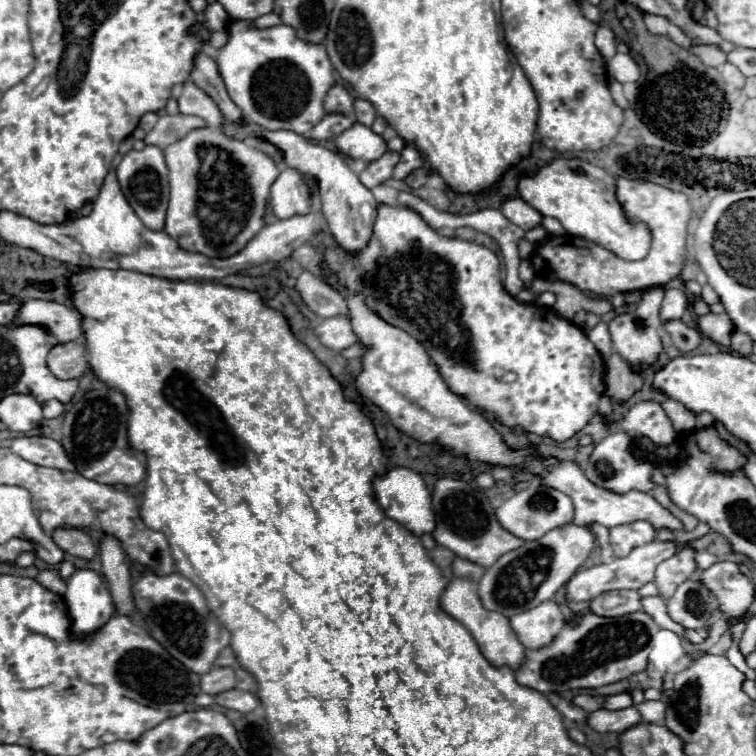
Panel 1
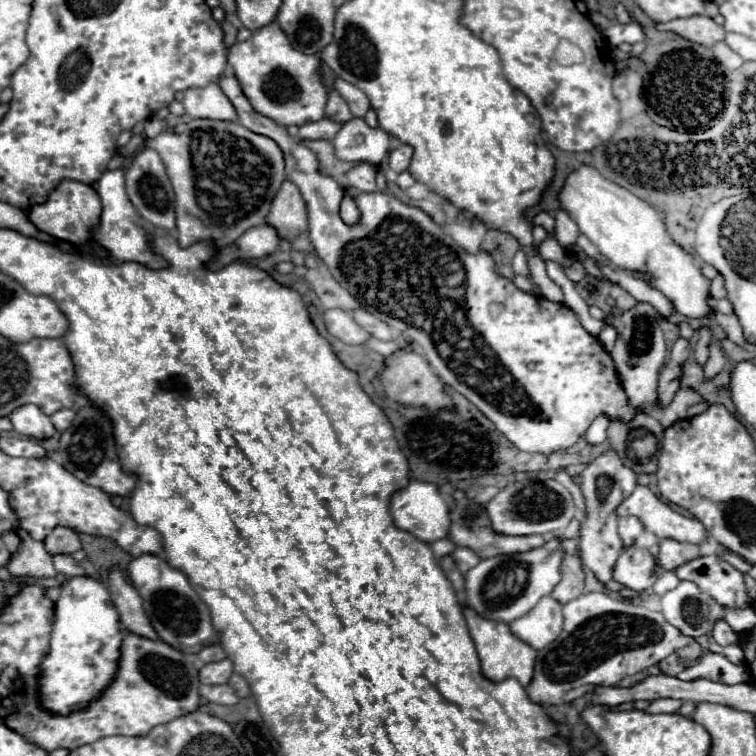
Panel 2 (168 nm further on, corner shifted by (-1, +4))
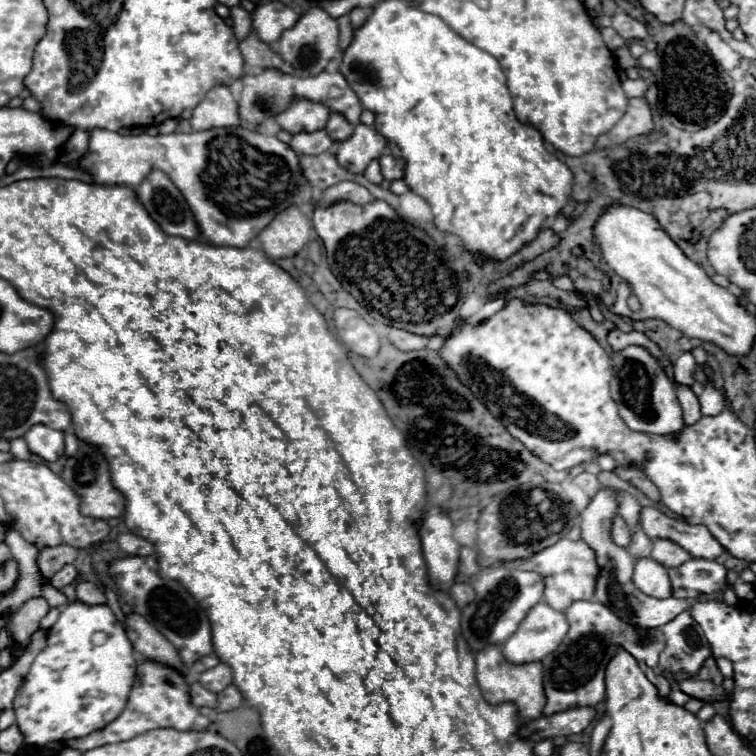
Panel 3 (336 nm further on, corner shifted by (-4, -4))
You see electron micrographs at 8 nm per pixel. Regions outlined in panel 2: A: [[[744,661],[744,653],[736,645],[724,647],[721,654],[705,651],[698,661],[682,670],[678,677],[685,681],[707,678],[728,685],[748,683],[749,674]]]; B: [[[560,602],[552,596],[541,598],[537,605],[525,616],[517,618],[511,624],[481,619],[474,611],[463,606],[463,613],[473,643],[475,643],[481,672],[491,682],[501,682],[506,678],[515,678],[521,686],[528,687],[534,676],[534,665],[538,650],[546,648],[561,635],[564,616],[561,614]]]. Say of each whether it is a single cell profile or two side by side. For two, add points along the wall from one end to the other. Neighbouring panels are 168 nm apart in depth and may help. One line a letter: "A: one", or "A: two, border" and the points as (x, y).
A: two, border (722, 653), (733, 663), (744, 664)
B: two, border (508, 625), (509, 630), (513, 634), (537, 650)

